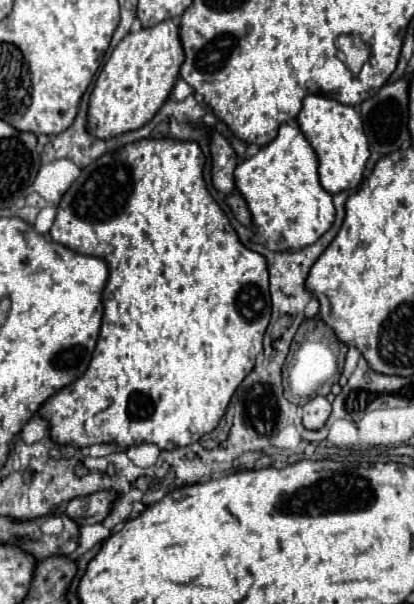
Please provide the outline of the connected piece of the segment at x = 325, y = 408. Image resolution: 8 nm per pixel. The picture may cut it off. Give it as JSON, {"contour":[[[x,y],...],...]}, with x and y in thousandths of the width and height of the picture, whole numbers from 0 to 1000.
{"contour":[[[761,656],[732,672],[732,705],[746,712],[780,709],[800,685],[800,669],[785,656]]]}

